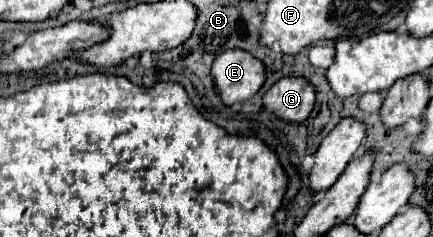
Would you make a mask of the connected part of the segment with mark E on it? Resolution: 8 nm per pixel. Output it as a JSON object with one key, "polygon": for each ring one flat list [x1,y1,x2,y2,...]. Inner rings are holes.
{"polygon":[[244,50,222,52,212,66,214,86,226,106,252,98,264,84,264,64]]}

